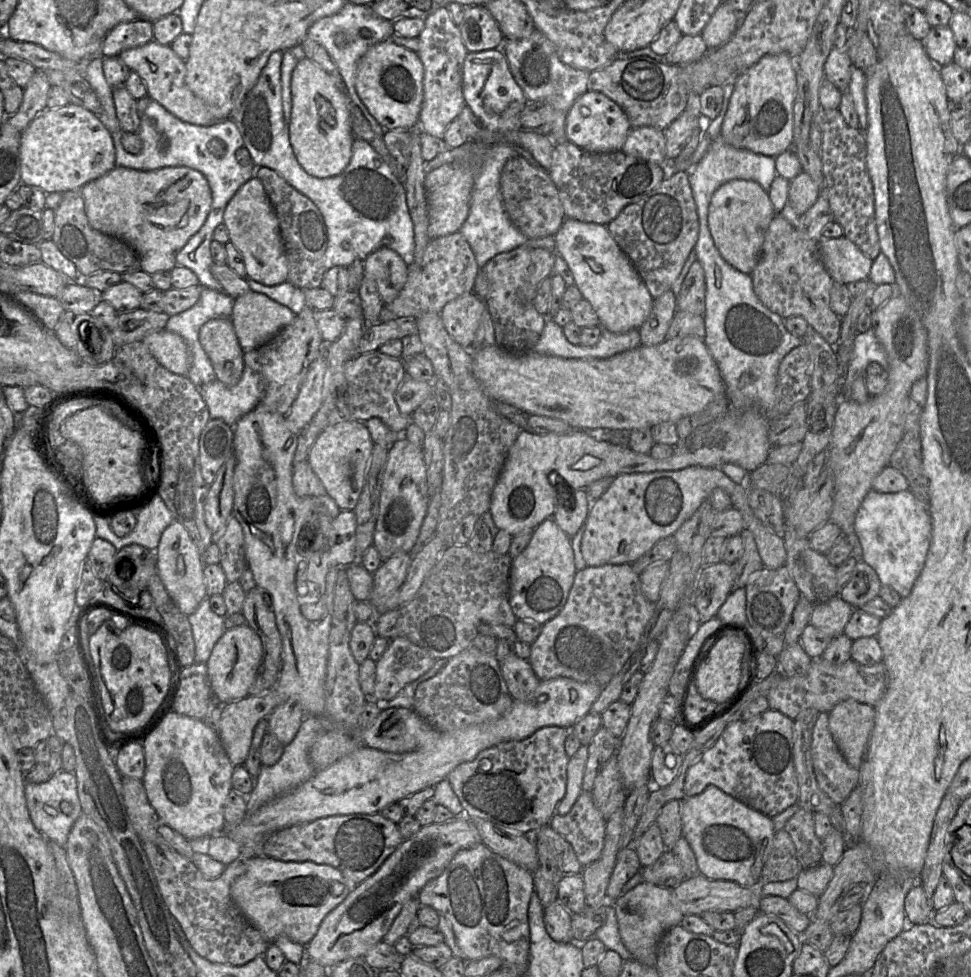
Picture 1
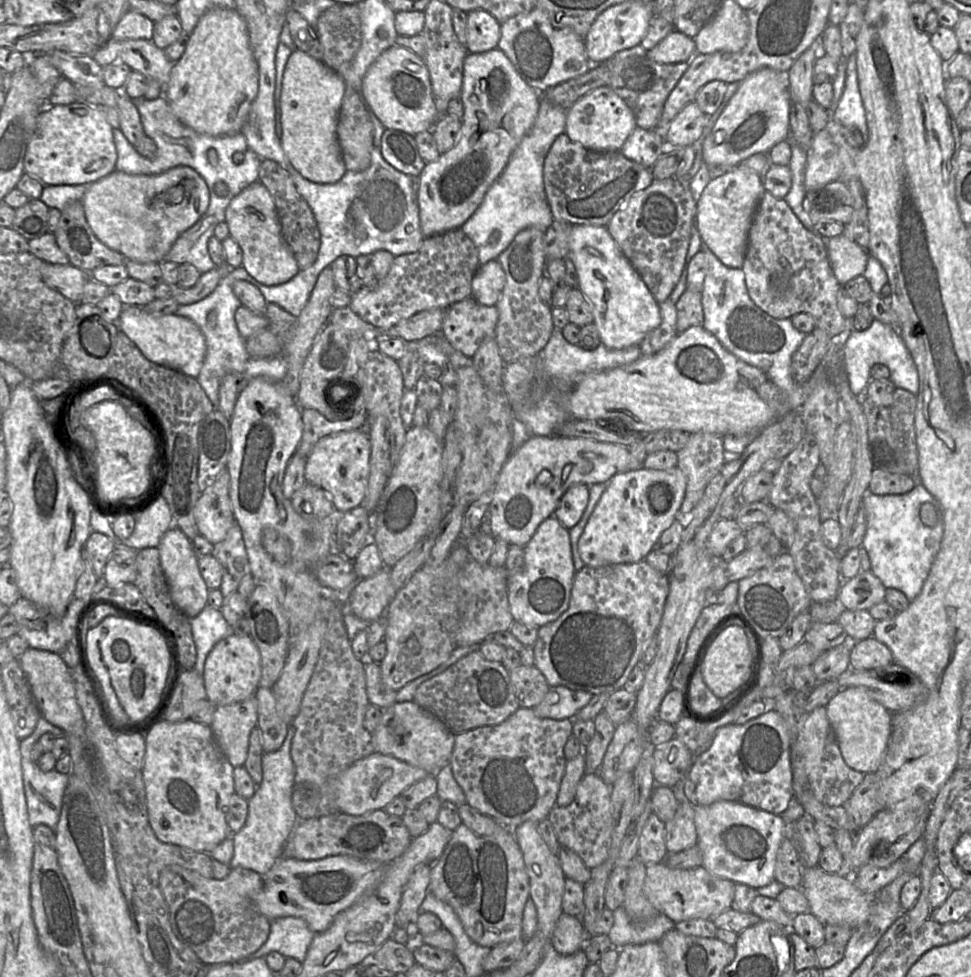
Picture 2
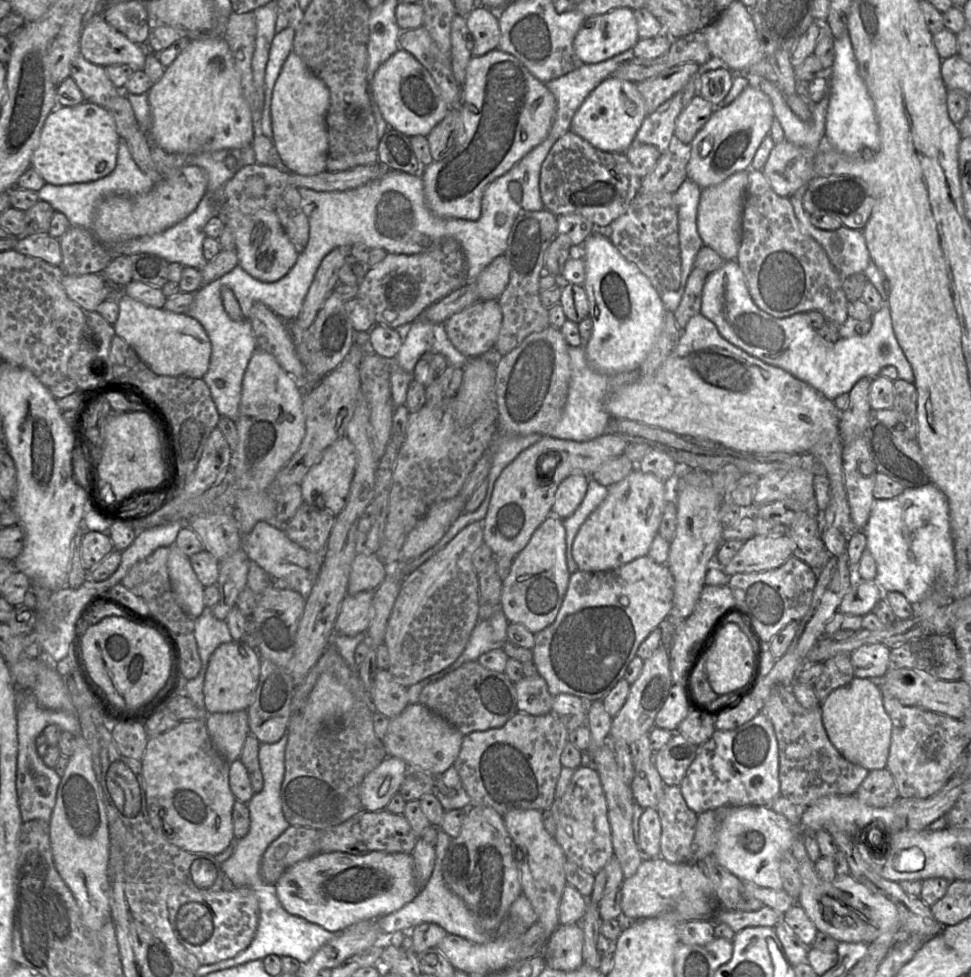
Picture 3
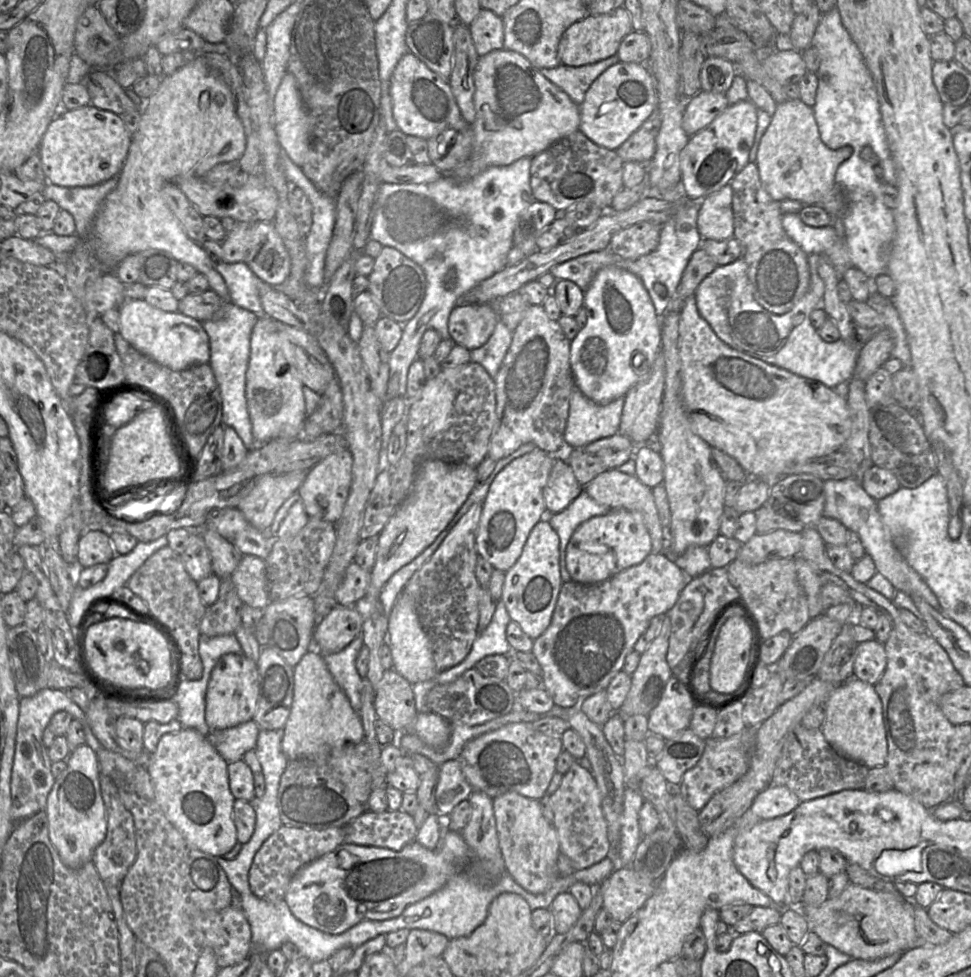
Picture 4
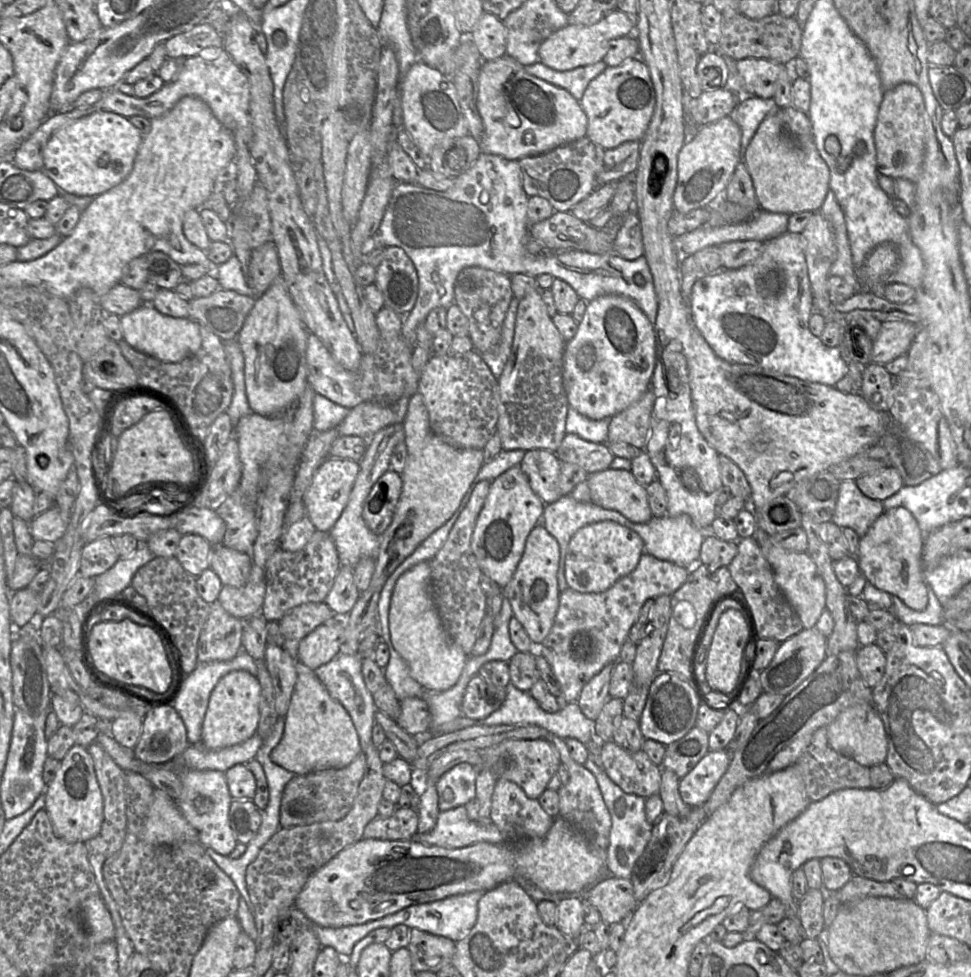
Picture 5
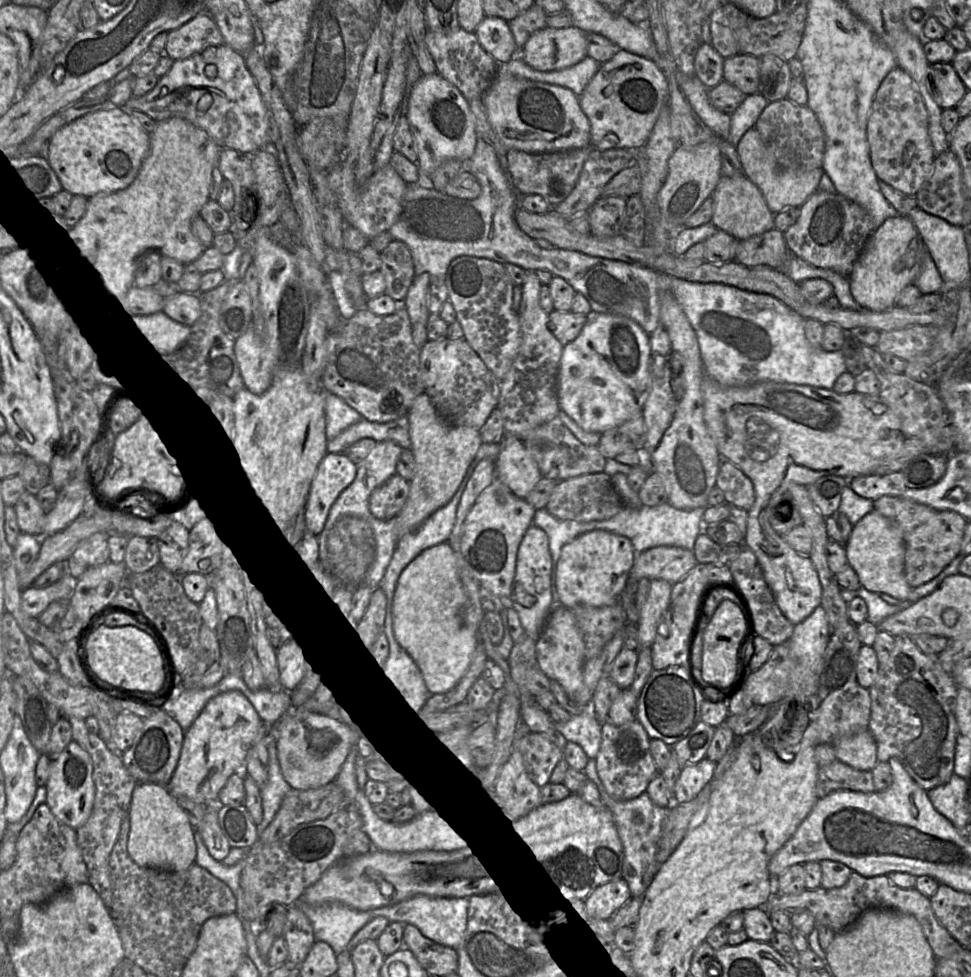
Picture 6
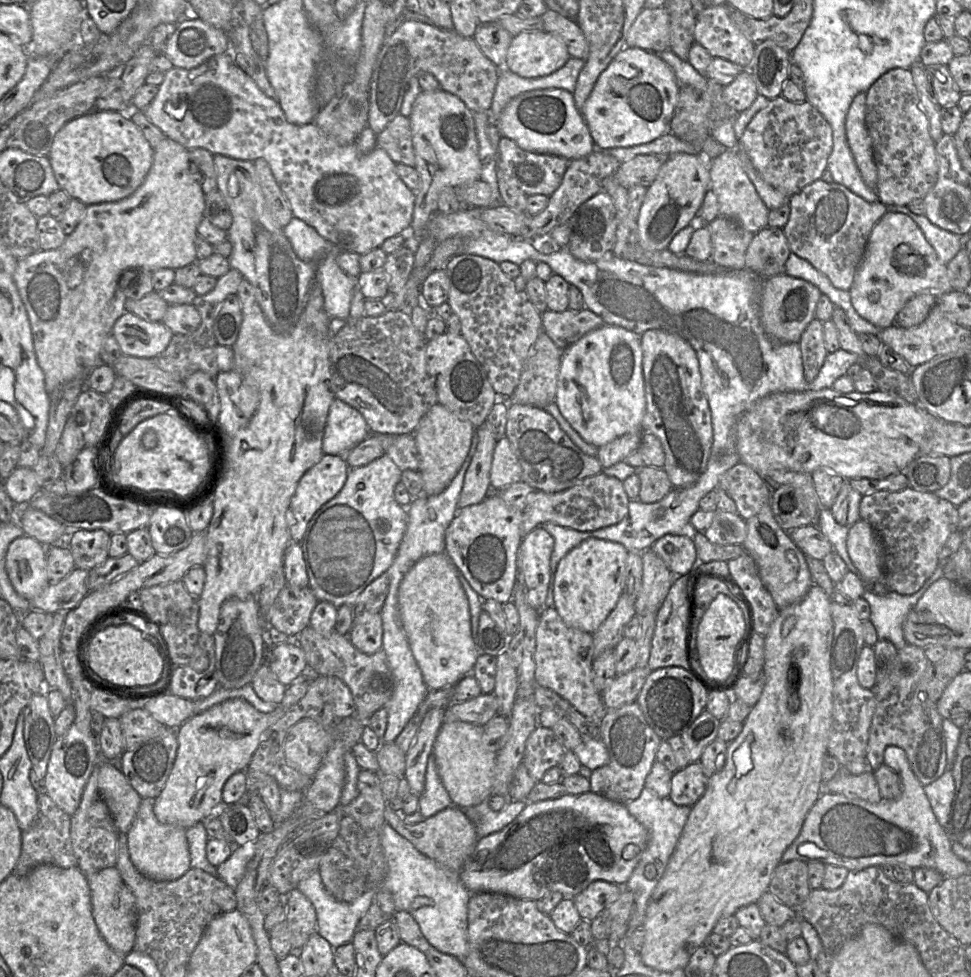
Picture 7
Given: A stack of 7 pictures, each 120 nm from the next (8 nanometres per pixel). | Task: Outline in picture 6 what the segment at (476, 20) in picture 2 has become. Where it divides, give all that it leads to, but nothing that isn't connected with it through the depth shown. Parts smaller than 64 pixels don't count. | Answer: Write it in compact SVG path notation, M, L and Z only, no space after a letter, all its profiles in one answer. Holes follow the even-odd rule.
M484 17L474 34L482 49L499 65L518 56L513 34L507 21Z

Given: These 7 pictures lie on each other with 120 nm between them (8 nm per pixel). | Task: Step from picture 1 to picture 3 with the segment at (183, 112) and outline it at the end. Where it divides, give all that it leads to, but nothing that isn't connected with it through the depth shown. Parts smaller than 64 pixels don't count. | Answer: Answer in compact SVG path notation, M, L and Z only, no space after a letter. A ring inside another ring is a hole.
M94 14L82 30L80 55L87 61L107 67L127 64L134 72L145 65L147 49L130 41L125 35L109 25L103 14Z

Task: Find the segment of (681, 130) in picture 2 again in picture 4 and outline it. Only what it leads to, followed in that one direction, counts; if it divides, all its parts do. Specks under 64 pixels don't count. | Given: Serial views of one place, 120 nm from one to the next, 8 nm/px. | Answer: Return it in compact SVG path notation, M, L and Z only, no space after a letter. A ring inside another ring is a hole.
M701 90L685 103L682 117L683 130L691 137L708 126L729 105L726 94Z

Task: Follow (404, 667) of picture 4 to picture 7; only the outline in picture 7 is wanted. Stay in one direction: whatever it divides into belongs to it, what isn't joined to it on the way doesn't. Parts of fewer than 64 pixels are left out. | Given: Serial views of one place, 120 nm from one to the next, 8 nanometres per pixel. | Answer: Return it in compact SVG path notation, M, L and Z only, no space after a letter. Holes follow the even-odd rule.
M442 552L421 558L404 576L399 587L398 598L399 598L399 611L400 611L402 626L406 633L414 658L422 672L422 676L427 688L430 691L437 691L444 688L452 688L463 677L465 677L468 674L471 674L473 667L476 663L476 660L479 656L478 648L471 633L471 614L470 614L468 598L459 580L459 571L451 561L449 556L445 552Z

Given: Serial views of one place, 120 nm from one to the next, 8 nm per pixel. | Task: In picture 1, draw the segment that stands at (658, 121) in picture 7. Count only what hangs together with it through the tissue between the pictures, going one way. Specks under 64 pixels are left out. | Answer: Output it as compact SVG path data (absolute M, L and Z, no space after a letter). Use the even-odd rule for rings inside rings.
M587 90L569 109L565 132L569 141L593 153L606 153L622 149L632 128L623 109L601 92Z

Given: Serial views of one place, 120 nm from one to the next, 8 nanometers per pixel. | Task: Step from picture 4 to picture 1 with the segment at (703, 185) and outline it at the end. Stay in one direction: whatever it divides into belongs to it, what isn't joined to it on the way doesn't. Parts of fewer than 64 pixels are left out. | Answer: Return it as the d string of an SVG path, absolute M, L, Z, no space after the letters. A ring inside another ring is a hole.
M787 53L763 56L735 81L720 129L724 141L738 149L771 157L793 146L793 106L797 94L797 67Z

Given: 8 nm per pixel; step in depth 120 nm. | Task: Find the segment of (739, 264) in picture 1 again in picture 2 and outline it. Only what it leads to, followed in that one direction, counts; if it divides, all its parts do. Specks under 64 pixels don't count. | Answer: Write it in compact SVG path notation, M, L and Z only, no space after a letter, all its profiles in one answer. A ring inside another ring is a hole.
M738 167L705 186L697 201L695 227L703 243L724 265L742 268L752 218L765 191L762 176L748 167Z

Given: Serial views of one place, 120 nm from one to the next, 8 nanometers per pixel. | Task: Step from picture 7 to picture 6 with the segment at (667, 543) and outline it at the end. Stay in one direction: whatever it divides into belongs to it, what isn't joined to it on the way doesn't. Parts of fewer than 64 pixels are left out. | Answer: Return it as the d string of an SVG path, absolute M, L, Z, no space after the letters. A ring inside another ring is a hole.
M657 546L637 553L630 570L632 579L663 579L675 584L697 564L693 550L676 546Z

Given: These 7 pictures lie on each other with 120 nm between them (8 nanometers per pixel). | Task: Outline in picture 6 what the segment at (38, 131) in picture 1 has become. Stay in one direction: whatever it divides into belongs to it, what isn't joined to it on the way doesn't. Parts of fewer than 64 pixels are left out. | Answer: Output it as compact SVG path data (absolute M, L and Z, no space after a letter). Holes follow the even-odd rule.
M122 108L88 113L59 128L49 139L44 157L62 190L87 199L127 188L149 152L149 134Z

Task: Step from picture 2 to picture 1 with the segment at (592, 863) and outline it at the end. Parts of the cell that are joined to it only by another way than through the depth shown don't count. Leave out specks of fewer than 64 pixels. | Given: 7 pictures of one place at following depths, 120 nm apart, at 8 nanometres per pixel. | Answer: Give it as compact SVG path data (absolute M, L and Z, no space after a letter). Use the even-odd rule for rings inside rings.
M583 790L566 815L554 814L549 825L573 847L583 867L595 862L604 848L607 820L594 803L592 792Z

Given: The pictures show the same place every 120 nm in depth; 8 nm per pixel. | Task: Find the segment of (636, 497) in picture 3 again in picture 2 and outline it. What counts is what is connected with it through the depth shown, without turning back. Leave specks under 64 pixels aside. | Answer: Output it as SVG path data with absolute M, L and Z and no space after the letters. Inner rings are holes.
M640 467L615 474L606 483L606 489L596 504L579 539L579 554L585 565L599 567L609 564L635 563L645 560L654 549L661 534L676 519L686 492L686 478L675 467L669 470L655 470Z

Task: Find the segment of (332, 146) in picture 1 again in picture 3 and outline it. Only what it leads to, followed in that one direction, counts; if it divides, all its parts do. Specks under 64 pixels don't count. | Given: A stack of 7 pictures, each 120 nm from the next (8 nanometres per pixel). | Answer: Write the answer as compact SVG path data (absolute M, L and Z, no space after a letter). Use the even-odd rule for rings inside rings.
M291 51L275 82L271 100L272 141L288 170L303 176L313 176L326 171L326 115L329 104L330 92L326 84Z

